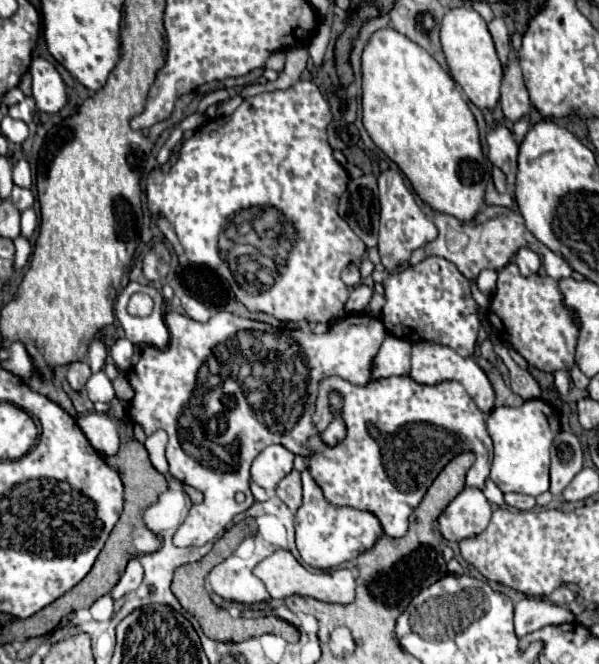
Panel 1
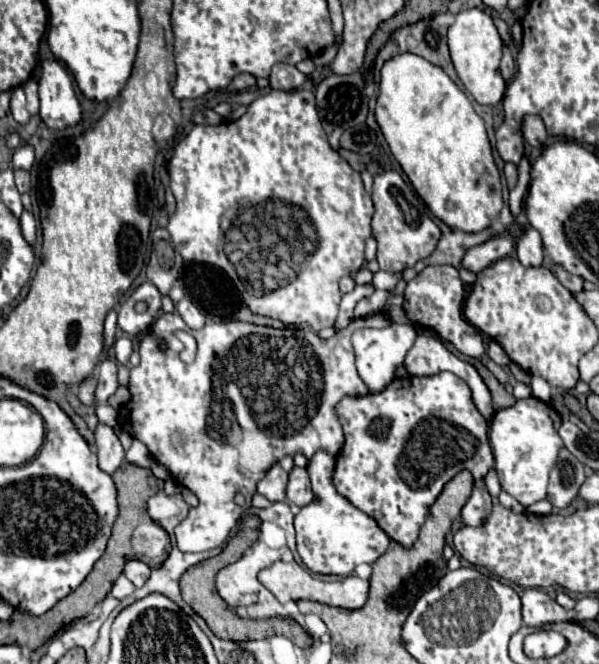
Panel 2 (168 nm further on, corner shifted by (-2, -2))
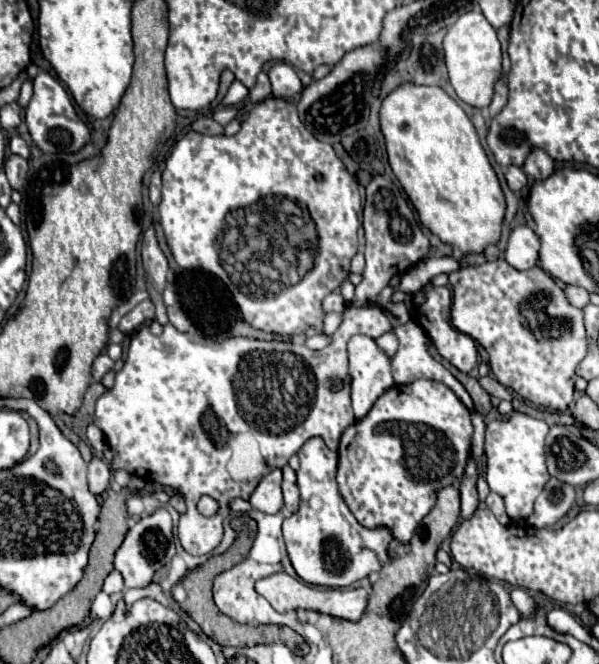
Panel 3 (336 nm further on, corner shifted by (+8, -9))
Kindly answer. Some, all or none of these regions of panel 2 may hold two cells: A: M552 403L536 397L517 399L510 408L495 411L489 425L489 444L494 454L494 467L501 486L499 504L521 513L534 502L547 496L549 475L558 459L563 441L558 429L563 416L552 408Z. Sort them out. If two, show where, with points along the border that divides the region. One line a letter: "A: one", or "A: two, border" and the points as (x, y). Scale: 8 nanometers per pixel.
A: two, border (501, 491), (507, 491), (526, 507)

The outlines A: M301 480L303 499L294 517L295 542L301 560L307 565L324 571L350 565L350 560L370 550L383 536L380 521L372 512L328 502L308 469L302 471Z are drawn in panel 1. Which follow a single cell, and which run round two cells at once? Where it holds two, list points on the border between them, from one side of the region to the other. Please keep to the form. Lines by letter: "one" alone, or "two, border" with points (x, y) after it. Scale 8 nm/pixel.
A: one

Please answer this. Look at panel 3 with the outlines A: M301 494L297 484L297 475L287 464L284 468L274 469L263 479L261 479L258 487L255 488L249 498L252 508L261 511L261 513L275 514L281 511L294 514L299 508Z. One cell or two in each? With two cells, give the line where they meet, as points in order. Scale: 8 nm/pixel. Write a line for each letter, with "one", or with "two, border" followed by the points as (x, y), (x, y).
A: two, border (281, 468), (282, 480), (280, 487), (284, 510)

